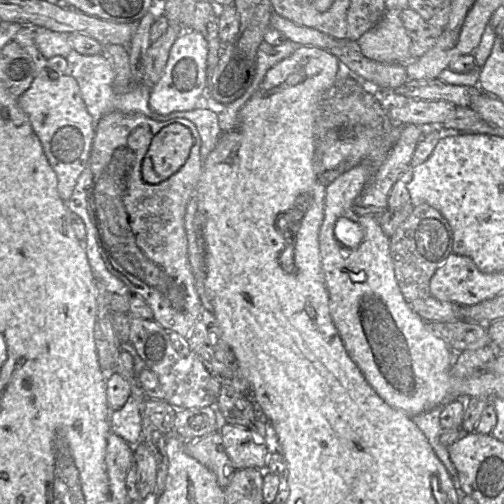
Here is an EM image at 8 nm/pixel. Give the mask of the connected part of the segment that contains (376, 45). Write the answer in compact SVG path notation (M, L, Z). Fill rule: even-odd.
M386 9L380 21L360 36L357 43L366 57L385 63L402 65L407 65L413 59L410 53L412 37L405 29L400 13L399 9Z

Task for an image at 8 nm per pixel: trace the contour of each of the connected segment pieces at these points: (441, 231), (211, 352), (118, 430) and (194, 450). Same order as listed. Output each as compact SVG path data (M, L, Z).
M427 202L413 205L409 216L399 225L390 238L390 255L394 264L396 280L404 298L408 302L429 297L430 279L453 250L453 233L447 219L434 206Z
M111 111L95 125L95 135L89 159L93 182L89 187L90 216L97 229L99 245L107 269L122 280L130 293L140 295L150 306L153 319L165 330L173 330L185 338L207 370L219 381L250 398L251 386L242 375L236 356L223 338L213 312L207 310L195 286L194 274L188 258L185 230L185 211L189 198L196 188L202 172L201 139L192 139L185 163L171 176L159 183L149 183L142 178L141 162L151 139L166 121L157 121L141 113L127 114Z
M132 395L120 409L110 411L110 430L131 446L142 439L140 410Z
M219 430L187 440L185 452L212 471L222 488L228 485L235 468L224 449Z

